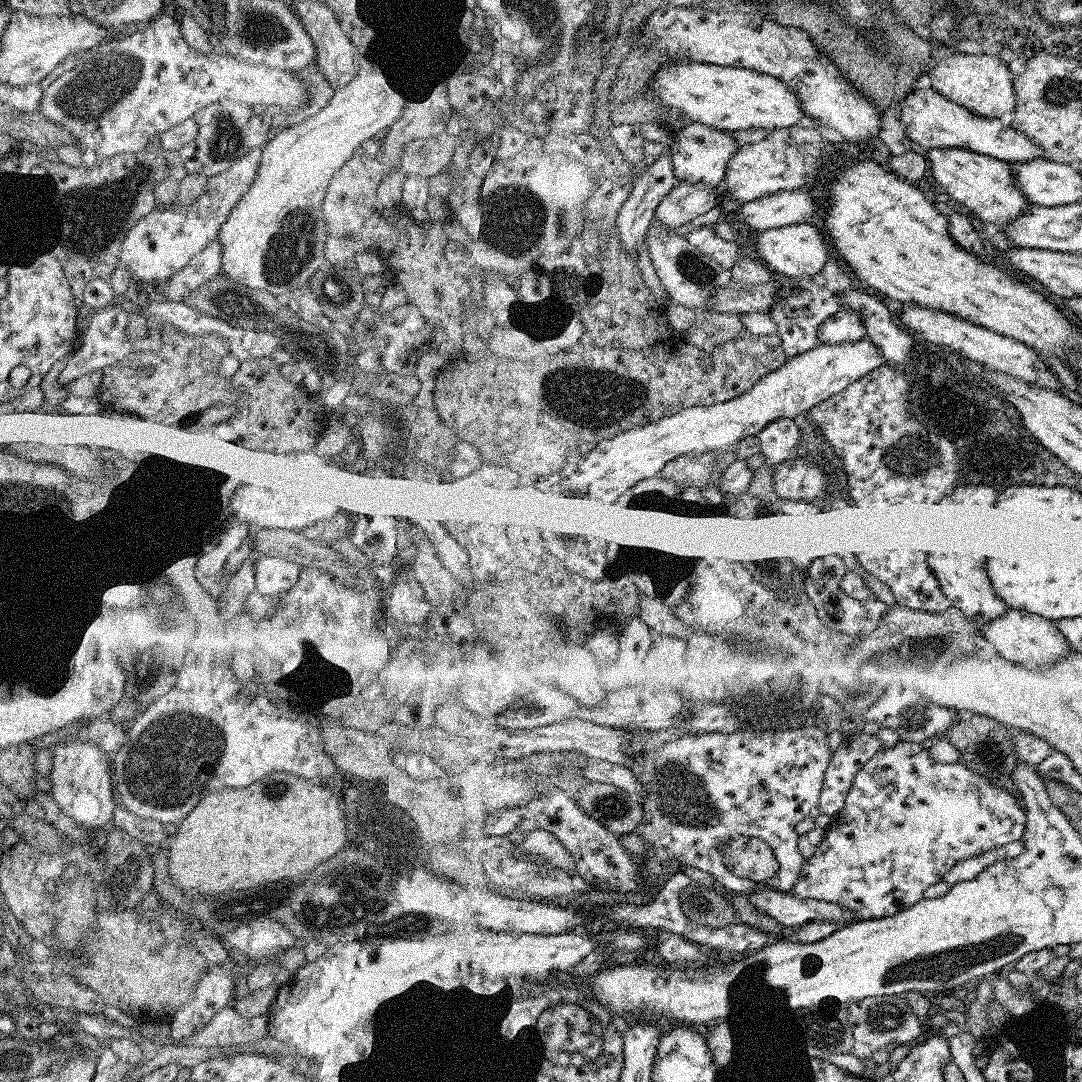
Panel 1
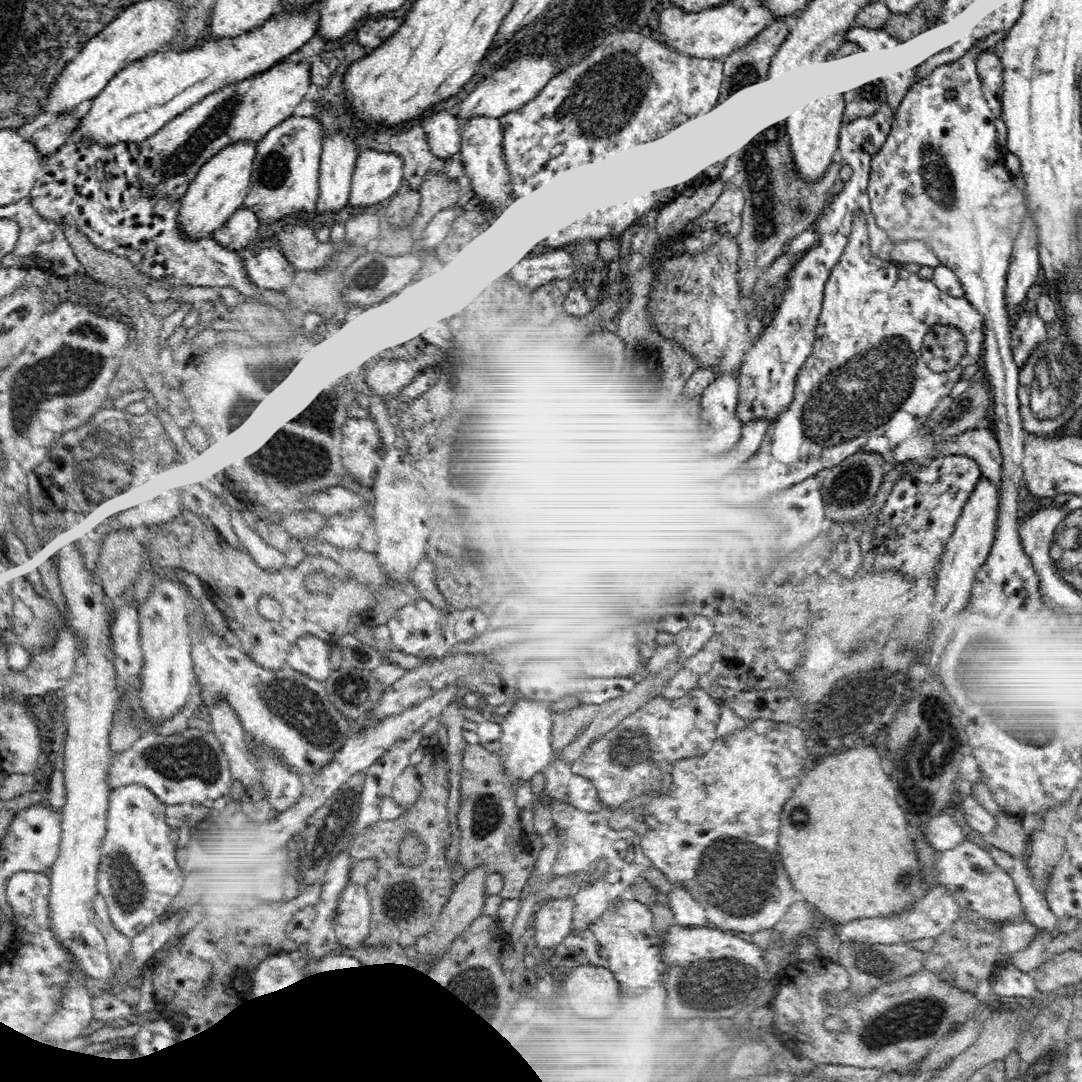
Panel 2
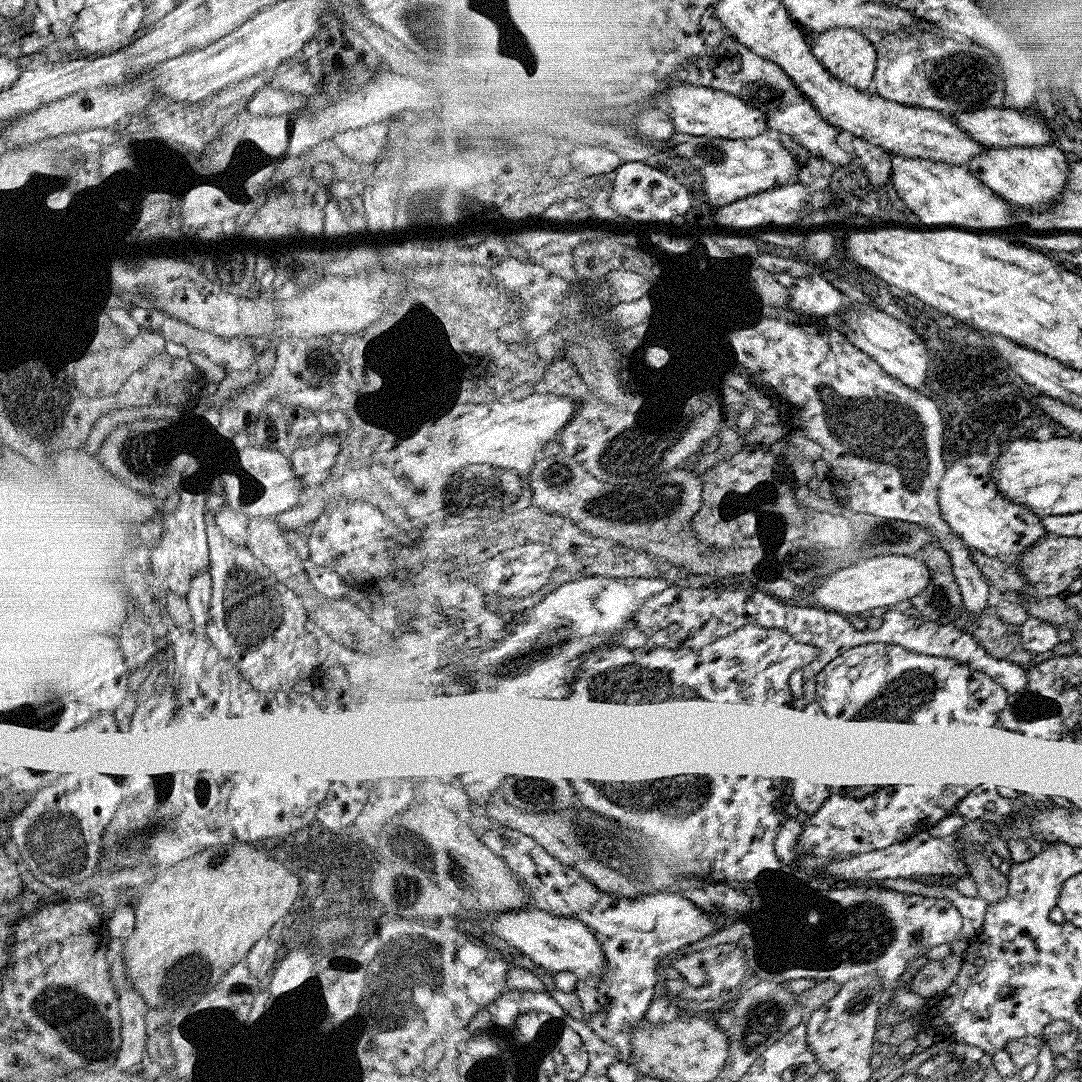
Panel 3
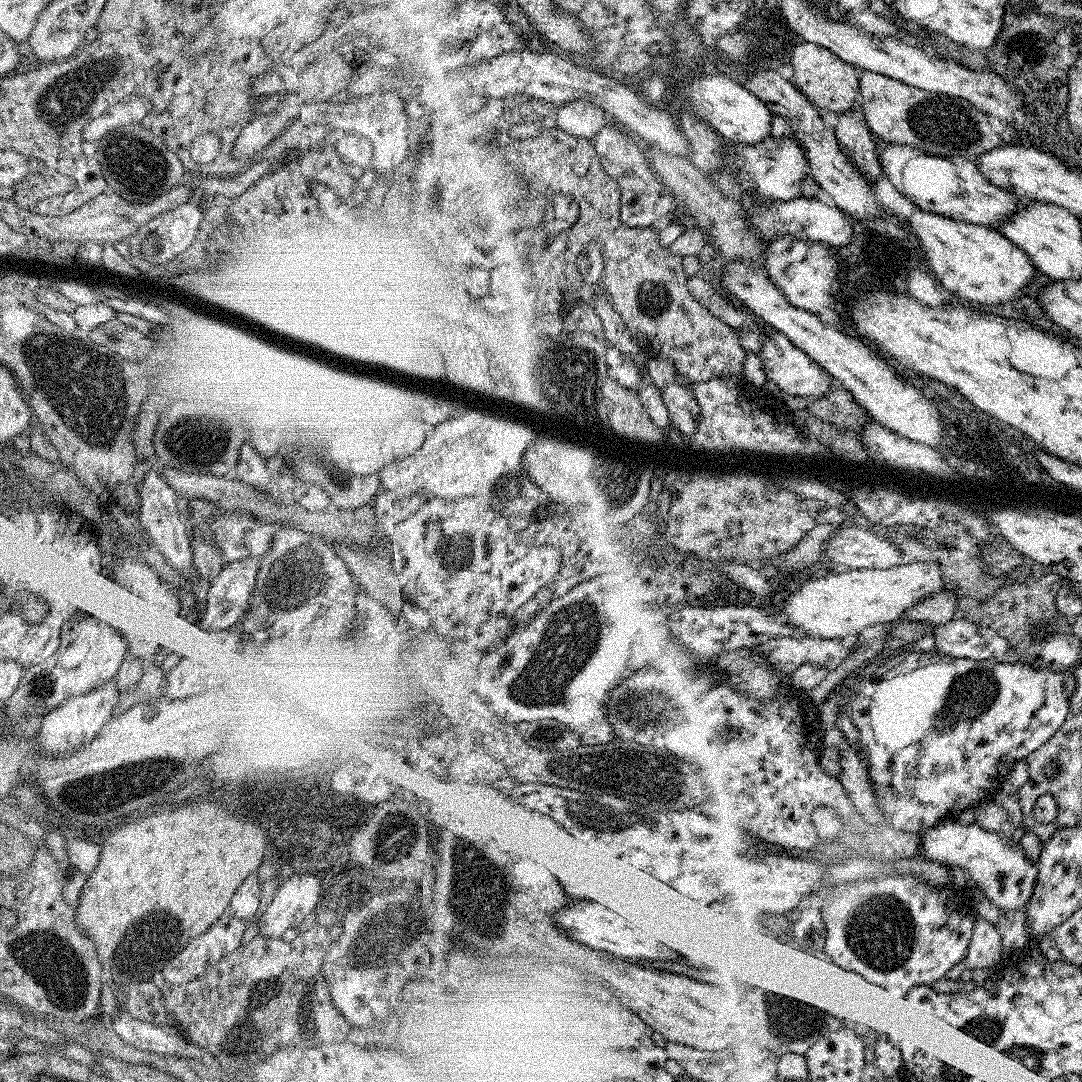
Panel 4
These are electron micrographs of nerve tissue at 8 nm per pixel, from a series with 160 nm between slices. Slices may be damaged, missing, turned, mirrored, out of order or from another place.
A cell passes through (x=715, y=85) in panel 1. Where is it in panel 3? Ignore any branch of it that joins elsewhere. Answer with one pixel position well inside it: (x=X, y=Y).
(x=697, y=110)

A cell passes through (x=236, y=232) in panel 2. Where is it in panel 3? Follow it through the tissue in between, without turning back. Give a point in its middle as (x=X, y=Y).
(x=653, y=126)

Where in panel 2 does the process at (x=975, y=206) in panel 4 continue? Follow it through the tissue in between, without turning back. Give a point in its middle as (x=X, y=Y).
(x=149, y=94)

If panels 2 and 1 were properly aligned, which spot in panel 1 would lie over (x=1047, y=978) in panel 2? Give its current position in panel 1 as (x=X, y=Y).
(x=134, y=1053)

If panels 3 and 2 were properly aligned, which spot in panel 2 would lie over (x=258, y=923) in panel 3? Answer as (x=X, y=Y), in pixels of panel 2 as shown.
(x=890, y=812)

